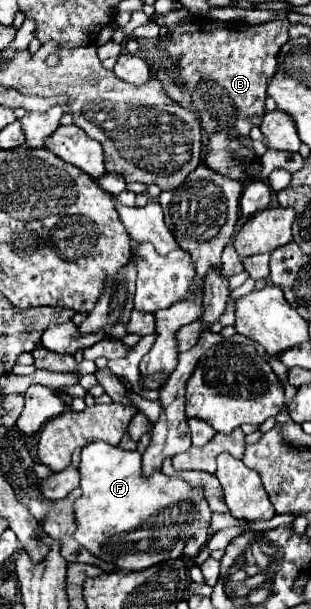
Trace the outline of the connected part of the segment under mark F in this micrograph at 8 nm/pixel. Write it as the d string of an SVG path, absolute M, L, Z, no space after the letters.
M103 441L91 443L81 451L79 473L81 473L79 487L83 495L75 503L77 531L73 537L95 557L113 563L119 571L141 571L159 565L161 561L179 559L183 555L185 541L189 541L189 537L193 537L197 529L209 527L211 523L211 509L207 505L203 489L195 487L193 491L193 485L189 485L187 481L167 477L161 471L153 471L153 475L143 477L139 451L125 451Z

